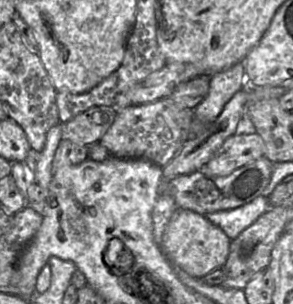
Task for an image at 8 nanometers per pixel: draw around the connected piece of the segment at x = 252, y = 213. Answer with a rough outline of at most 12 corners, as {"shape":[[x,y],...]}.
{"shape":[[261,195],[236,209],[208,214],[232,241],[269,209]]}

